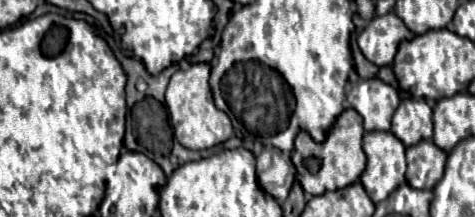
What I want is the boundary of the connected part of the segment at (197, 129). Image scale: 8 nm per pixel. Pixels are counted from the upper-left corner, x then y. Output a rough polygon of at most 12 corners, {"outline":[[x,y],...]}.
{"outline":[[209,64],[171,76],[165,102],[189,150],[233,134],[207,82]]}

